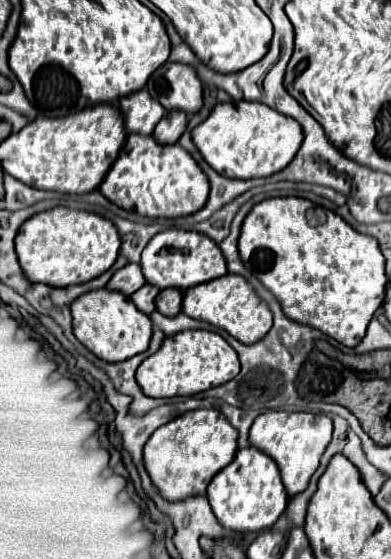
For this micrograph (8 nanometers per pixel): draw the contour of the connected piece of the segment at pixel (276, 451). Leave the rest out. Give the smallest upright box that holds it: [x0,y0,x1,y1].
[249,410,331,496]

